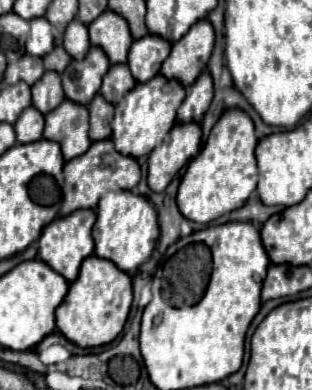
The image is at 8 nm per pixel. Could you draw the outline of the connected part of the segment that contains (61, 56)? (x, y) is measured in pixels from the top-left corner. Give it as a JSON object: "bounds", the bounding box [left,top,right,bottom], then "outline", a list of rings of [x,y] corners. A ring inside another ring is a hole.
{"bounds":[44,47,70,73],"outline":[[[54,47],[46,57],[44,57],[44,67],[50,71],[58,71],[62,73],[66,69],[66,65],[70,63],[70,55],[66,53],[64,47]]]}

